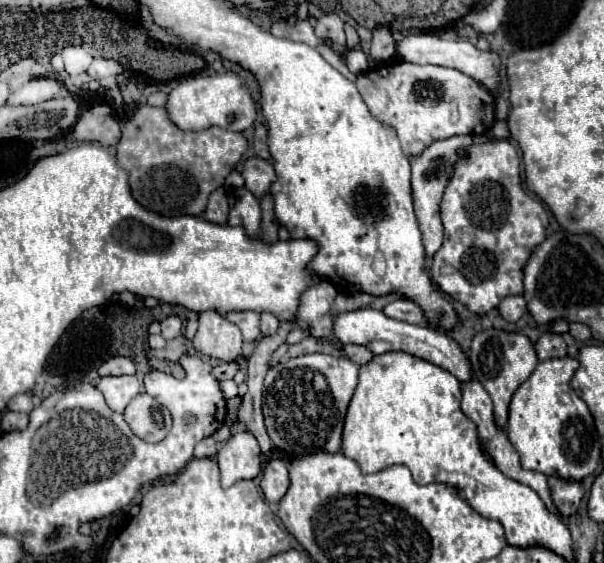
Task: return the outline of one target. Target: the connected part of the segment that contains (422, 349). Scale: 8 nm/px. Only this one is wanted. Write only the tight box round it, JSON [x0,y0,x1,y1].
[333,309,473,381]

